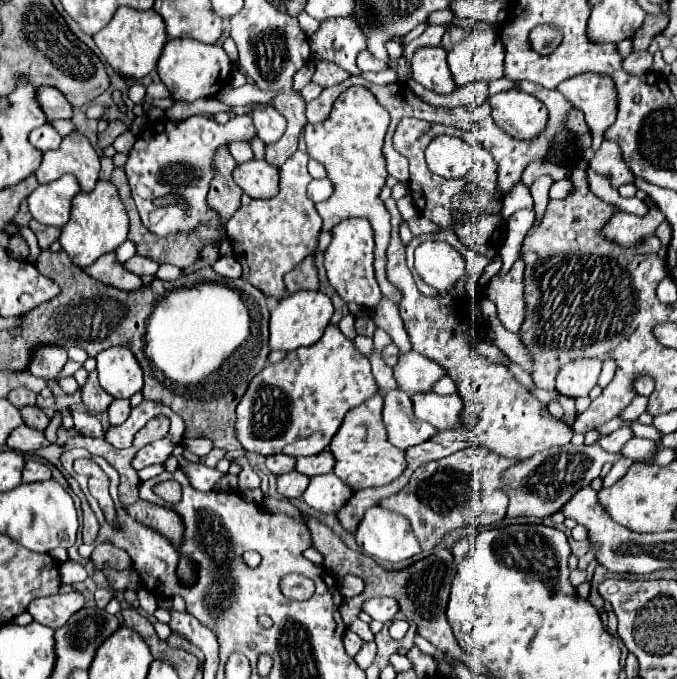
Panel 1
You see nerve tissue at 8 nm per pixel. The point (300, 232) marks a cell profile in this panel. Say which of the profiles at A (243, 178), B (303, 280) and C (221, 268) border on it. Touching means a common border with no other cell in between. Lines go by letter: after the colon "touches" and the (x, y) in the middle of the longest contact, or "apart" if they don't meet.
A: touches (273, 195)
B: touches (290, 270)
C: touches (239, 264)

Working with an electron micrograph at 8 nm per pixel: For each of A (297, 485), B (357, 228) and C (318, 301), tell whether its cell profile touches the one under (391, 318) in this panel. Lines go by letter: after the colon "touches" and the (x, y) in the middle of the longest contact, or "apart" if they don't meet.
A: apart
B: touches (377, 303)
C: apart

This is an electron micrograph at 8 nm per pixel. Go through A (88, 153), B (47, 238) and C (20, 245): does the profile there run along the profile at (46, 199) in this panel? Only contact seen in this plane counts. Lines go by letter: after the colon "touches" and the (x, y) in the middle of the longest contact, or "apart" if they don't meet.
A: touches (61, 176)
B: touches (45, 224)
C: apart

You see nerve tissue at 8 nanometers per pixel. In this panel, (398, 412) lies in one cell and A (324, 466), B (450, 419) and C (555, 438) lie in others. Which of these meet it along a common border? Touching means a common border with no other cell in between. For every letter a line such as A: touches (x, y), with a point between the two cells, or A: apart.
A: apart
B: touches (420, 418)
C: touches (423, 441)

